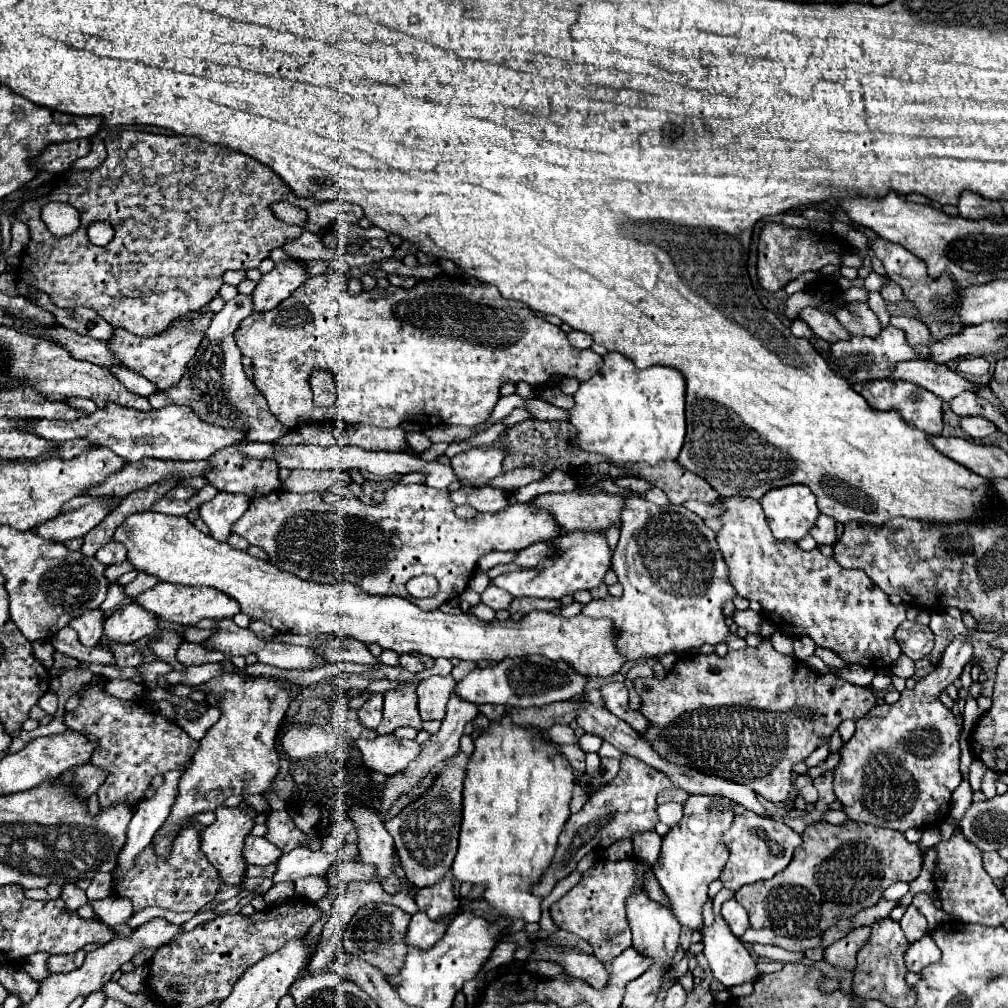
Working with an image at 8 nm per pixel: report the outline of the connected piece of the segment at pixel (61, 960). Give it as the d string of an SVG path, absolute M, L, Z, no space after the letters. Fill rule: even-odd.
M77 950L73 954L49 956L47 968L49 968L51 974L63 974L63 972L69 972L69 970L75 970L77 966L81 966L83 964L83 958L85 958L85 952L83 950Z

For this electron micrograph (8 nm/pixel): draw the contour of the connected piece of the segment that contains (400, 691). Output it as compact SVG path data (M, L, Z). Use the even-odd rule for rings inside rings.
M397 686L395 690L389 690L383 694L385 708L383 708L383 720L377 726L378 735L395 732L401 726L413 726L422 730L422 720L417 710L417 694L409 686Z

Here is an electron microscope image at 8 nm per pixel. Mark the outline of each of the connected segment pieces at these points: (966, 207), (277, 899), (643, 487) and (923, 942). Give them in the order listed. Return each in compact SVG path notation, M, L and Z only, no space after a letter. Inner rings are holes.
M963 192L959 198L959 214L963 218L971 218L971 220L981 220L981 218L993 218L993 216L1003 216L1003 208L999 202L985 202L983 198L971 194L971 192Z
M280 882L274 884L272 888L264 894L264 900L269 906L278 906L283 902L293 898L294 896L294 884L293 882Z
M625 476L625 478L615 478L615 484L617 484L619 488L633 490L633 492L639 492L639 494L645 494L647 490L653 488L653 484L641 480L641 478L629 478L629 476Z
M923 936L913 942L905 952L905 966L909 972L921 972L925 966L937 962L941 958L941 950L935 946L931 936Z

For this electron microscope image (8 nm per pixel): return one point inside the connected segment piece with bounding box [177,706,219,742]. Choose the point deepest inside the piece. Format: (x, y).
(197, 729)

